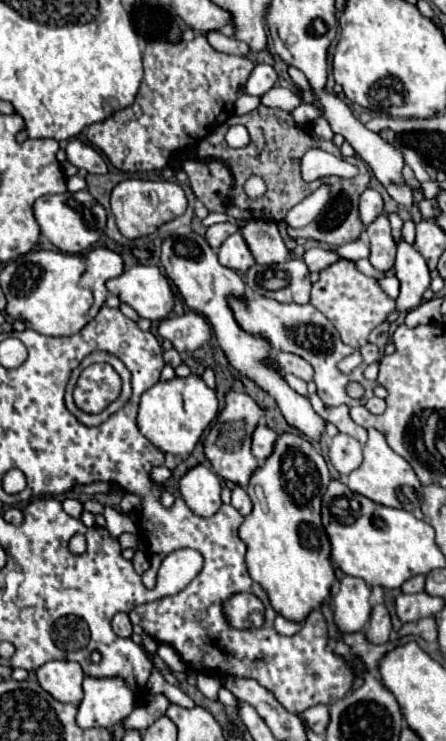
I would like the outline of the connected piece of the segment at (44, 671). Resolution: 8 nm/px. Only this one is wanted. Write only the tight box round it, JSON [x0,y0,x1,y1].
[38,661,84,703]

